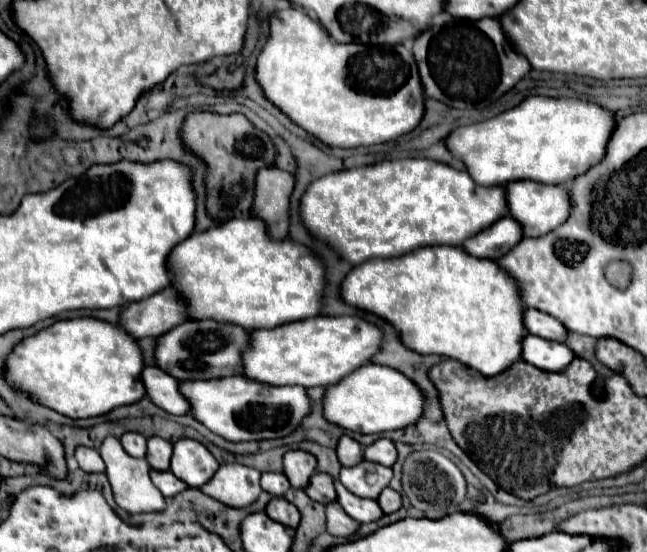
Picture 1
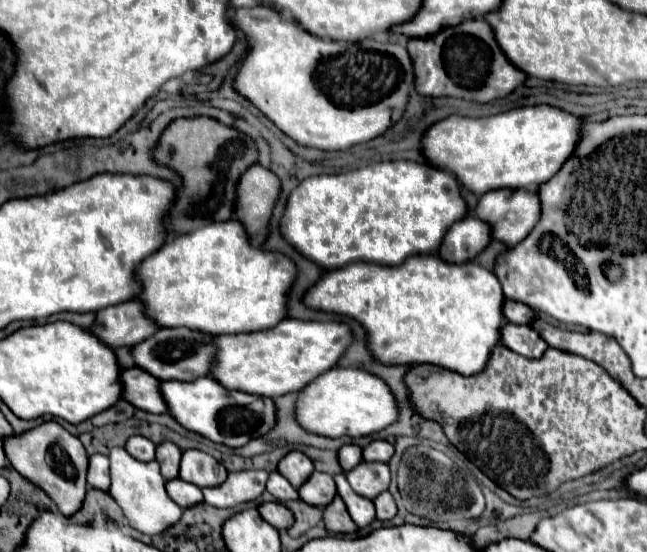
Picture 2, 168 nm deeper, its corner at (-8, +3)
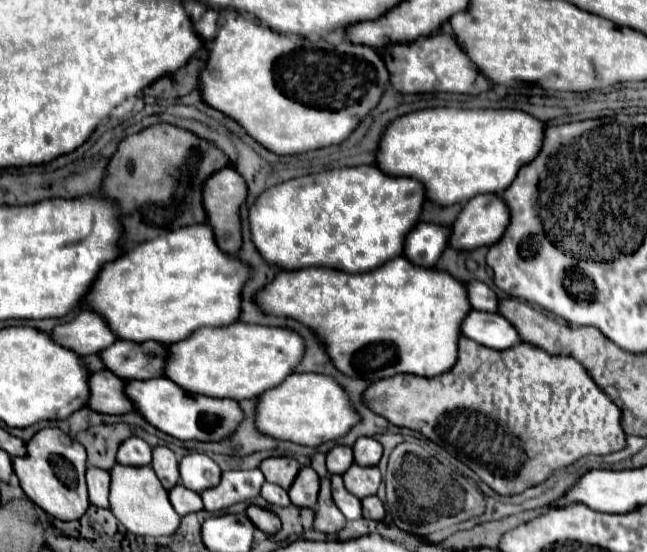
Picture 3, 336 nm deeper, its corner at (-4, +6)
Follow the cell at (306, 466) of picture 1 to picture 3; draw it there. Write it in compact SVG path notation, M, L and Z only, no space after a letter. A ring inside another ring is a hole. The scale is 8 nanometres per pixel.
M271 456L261 462L261 472L265 474L267 482L275 482L281 488L289 488L301 468L301 464L295 458L289 456Z

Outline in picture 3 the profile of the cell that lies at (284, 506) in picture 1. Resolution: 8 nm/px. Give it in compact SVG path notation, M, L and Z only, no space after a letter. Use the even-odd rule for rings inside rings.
M249 506L247 516L259 530L263 530L267 534L275 534L275 532L281 530L281 520L271 510L265 510L261 506Z

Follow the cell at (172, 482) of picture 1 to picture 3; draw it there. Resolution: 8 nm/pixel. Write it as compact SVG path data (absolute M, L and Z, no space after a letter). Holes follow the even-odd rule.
M181 484L173 486L173 490L169 490L169 500L175 508L175 512L179 516L185 516L185 514L191 514L191 512L197 512L203 508L203 502L201 502L201 496Z

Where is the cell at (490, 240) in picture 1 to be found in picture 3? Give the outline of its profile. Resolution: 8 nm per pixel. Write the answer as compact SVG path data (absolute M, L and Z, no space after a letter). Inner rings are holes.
M419 222L405 238L403 256L417 266L433 268L445 252L445 248L449 248L449 234L449 226Z

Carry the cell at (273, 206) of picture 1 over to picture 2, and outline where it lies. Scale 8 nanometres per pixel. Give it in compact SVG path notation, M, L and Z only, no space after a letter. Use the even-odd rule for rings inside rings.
M251 165L237 183L235 215L237 221L245 225L249 243L261 247L267 239L267 221L271 217L273 205L279 197L281 183L273 171Z

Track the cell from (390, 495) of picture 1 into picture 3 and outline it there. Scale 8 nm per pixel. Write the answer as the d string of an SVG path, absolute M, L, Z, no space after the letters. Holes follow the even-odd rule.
M377 496L363 498L363 516L369 520L383 520L385 518L385 506Z

